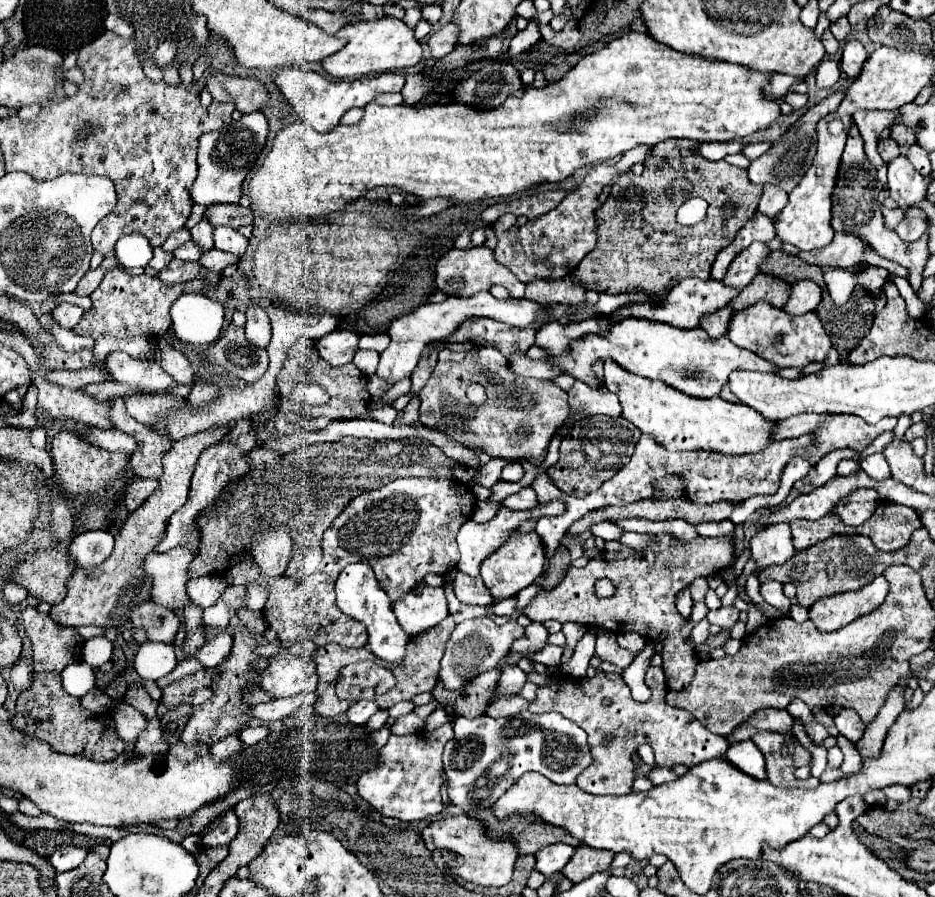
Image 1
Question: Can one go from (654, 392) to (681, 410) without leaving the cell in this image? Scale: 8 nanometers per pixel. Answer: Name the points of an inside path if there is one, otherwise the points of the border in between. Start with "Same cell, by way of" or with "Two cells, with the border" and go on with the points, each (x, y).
Same cell, by way of (660, 410)

